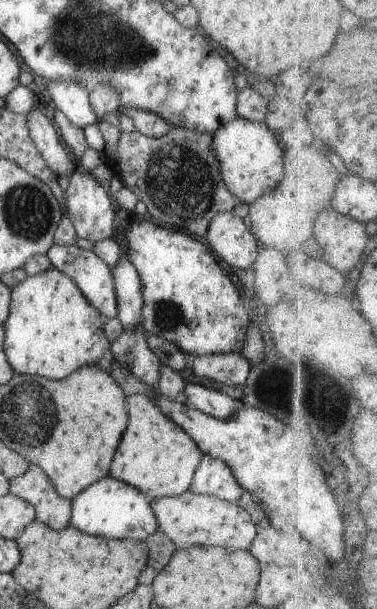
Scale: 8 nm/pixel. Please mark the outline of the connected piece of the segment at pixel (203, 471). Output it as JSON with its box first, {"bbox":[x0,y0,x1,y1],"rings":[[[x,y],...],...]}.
{"bbox":[189,454,245,503],"rings":[[[204,454],[189,489],[193,493],[218,497],[231,503],[236,502],[245,491],[225,462]]]}

